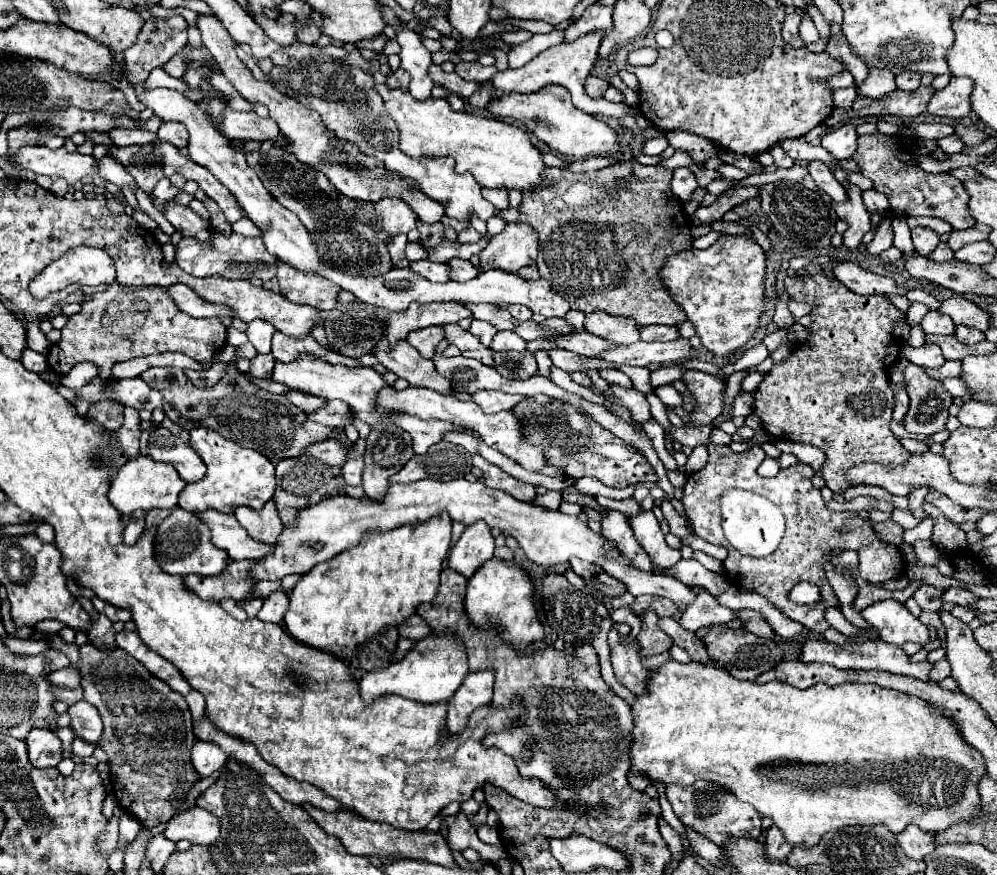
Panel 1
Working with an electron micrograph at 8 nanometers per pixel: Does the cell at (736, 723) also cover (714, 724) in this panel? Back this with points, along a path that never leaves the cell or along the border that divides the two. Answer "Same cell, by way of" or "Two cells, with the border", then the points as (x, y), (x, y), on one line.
Same cell, by way of (725, 722)

